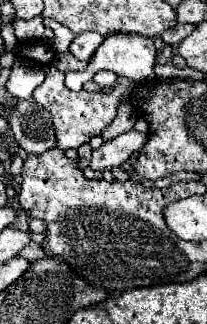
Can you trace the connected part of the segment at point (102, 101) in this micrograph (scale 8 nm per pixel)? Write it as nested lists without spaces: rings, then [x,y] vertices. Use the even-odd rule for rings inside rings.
[[[49,65],[49,67],[45,67],[45,73],[47,73],[47,79],[33,91],[33,99],[51,111],[53,127],[57,131],[57,147],[63,151],[77,149],[79,145],[89,143],[91,137],[101,135],[103,129],[107,129],[113,123],[117,105],[125,93],[125,87],[131,85],[129,79],[119,77],[119,85],[113,87],[111,93],[89,93],[85,89],[71,91],[65,87],[65,83],[63,83],[65,75],[57,67]]]

